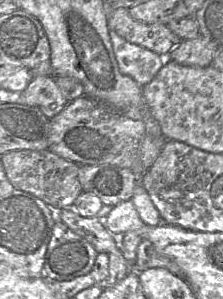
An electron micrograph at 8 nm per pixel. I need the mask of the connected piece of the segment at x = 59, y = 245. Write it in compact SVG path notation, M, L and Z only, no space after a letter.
M56 221L45 255L42 277L47 281L65 281L83 276L92 270L97 255L98 252L89 242L74 233L62 221Z

